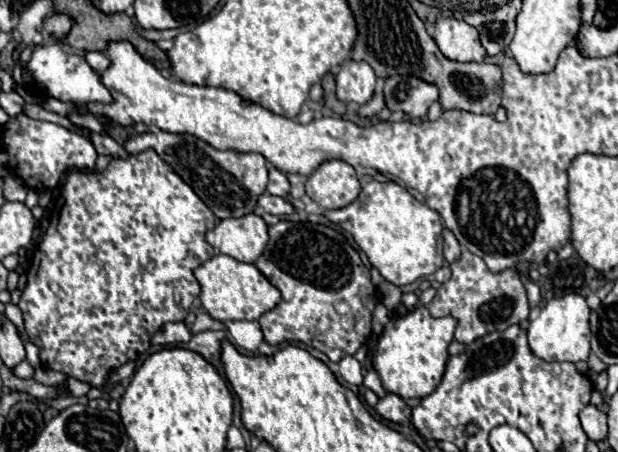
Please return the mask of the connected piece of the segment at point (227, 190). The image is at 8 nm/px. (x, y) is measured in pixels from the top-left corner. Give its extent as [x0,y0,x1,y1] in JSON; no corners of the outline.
[125,132,267,218]

